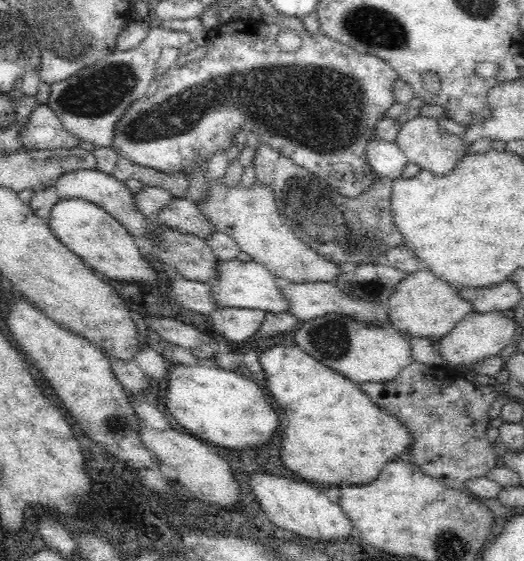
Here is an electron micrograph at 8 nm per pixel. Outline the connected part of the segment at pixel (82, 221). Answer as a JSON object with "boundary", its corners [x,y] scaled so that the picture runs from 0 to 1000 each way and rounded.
{"boundary":[[[113,355],[99,367],[88,392],[95,412],[115,433],[151,456],[160,471],[204,492],[206,497],[256,499],[290,510],[305,506],[303,476],[271,458],[256,430],[258,422],[227,392],[183,364],[160,355]]]}

